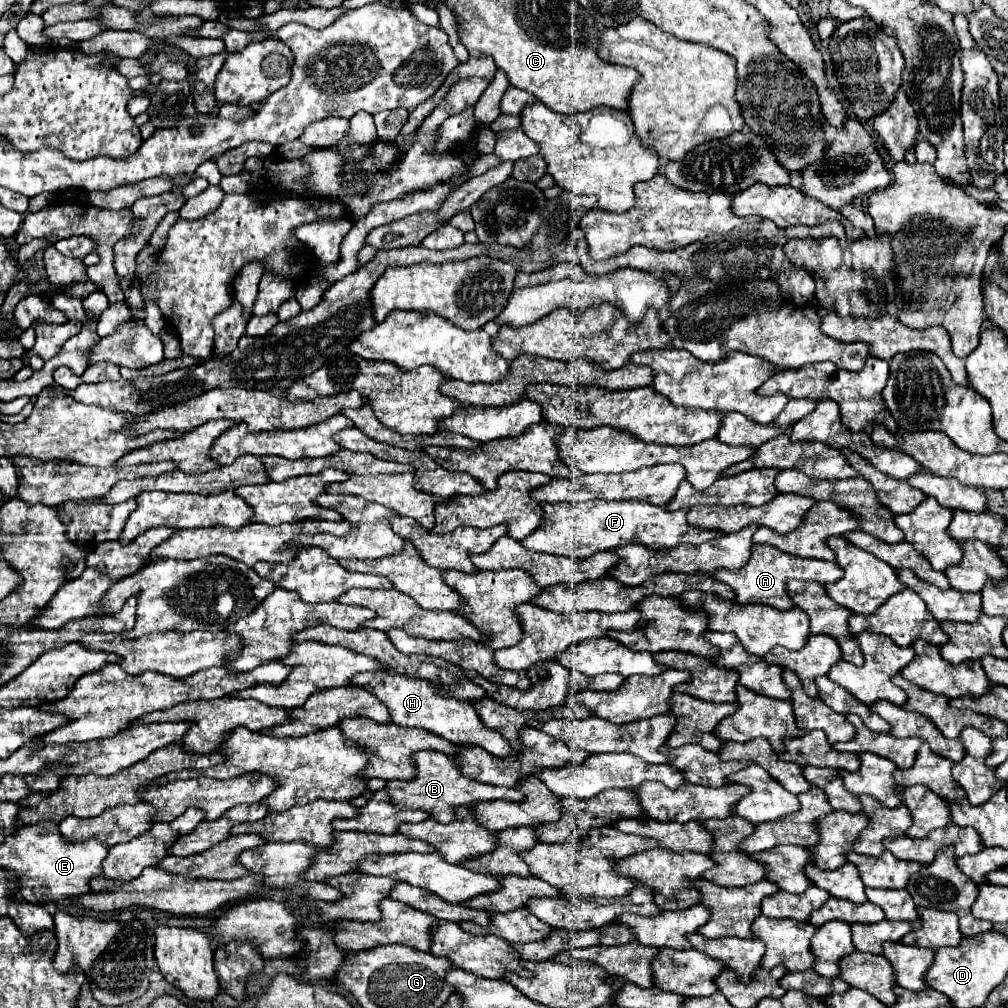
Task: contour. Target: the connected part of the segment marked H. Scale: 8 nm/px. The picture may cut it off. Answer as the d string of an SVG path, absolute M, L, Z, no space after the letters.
M386 670L378 672L362 672L354 676L352 684L362 686L376 694L390 710L392 722L398 726L416 726L422 730L430 730L436 736L442 736L454 744L462 746L478 746L486 750L488 754L496 758L508 758L516 756L518 752L504 740L500 732L494 732L492 728L486 728L480 720L480 716L474 710L474 704L470 700L458 700L456 696L442 696L442 686L432 684L420 678L408 678L402 674L392 674Z

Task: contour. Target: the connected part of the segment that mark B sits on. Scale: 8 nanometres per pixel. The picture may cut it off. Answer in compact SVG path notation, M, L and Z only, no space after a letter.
M416 752L414 754L418 776L414 780L390 780L386 784L386 790L400 808L422 808L430 812L432 818L438 822L452 822L456 820L456 808L458 806L476 806L480 802L492 802L492 800L506 800L506 802L522 802L526 796L520 790L484 784L474 778L468 778L460 772L460 764L454 760L454 756L446 756L442 752Z

